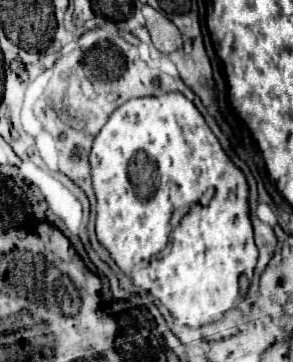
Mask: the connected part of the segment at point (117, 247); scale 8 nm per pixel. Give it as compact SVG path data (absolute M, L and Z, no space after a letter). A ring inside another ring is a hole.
M182 93L140 97L120 105L94 139L90 171L98 201L96 237L100 245L134 285L162 301L176 325L210 325L246 295L258 259L250 225L248 185L242 171L222 151L200 111ZM172 205L184 205L180 219L174 217L176 207ZM168 245L170 253L164 253Z

